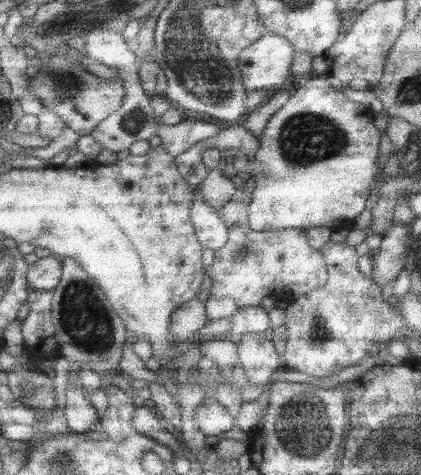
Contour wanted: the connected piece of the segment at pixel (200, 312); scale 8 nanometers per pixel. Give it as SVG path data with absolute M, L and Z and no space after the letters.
M191 300L179 308L171 320L171 332L175 342L191 344L199 336L199 330L207 326L207 304L201 300Z

